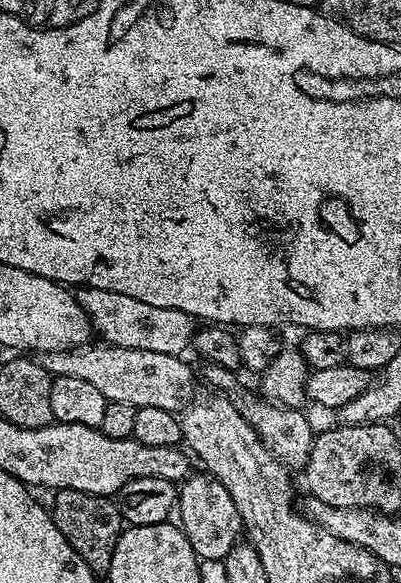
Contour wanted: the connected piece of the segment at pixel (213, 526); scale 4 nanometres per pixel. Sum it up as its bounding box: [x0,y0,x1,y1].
[176,472,244,561]

